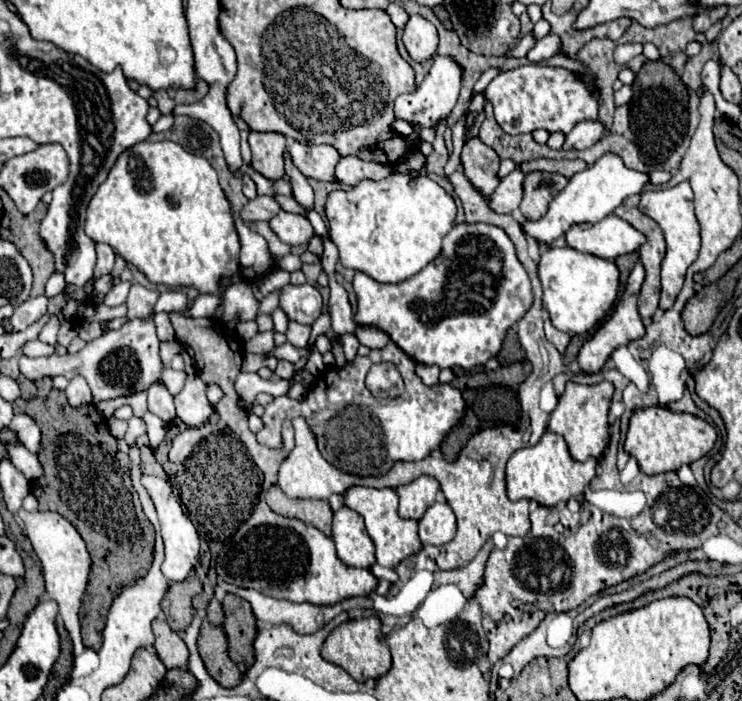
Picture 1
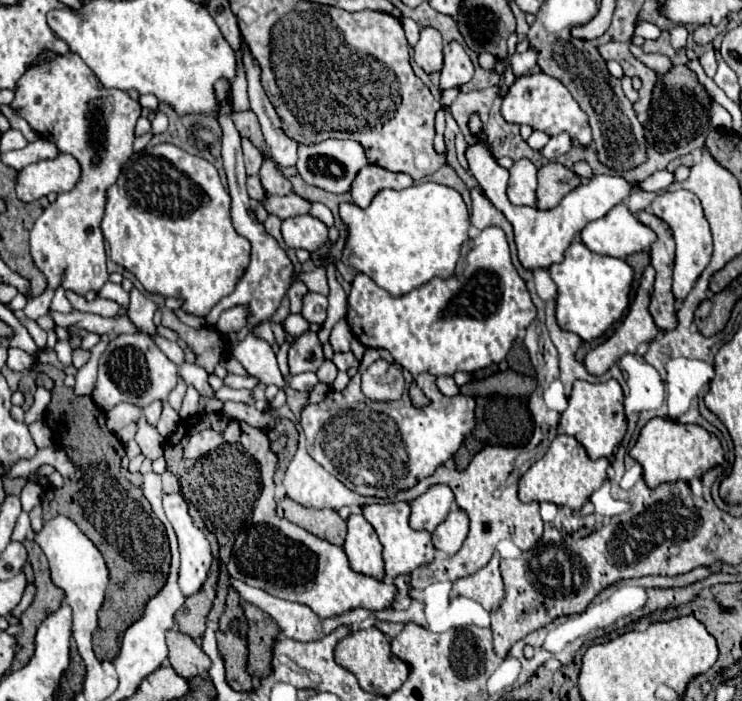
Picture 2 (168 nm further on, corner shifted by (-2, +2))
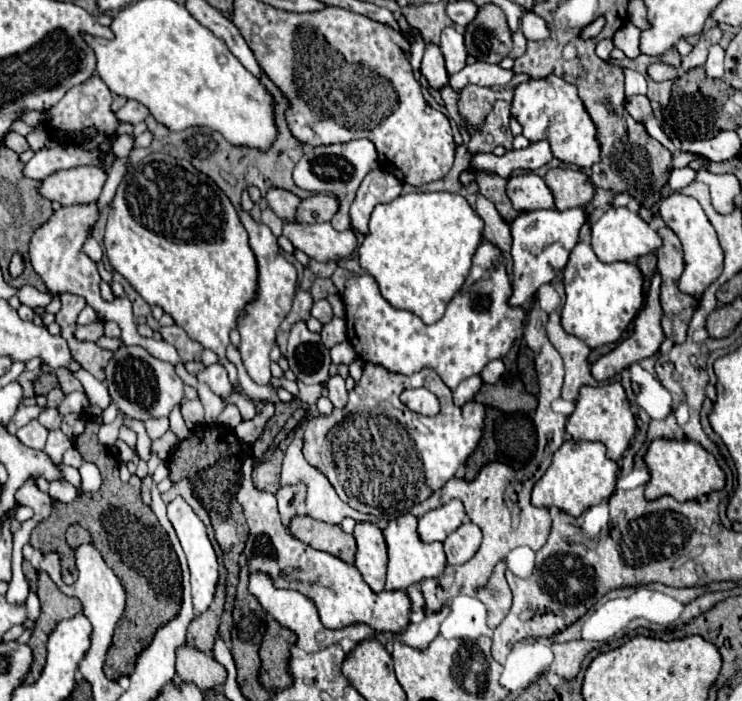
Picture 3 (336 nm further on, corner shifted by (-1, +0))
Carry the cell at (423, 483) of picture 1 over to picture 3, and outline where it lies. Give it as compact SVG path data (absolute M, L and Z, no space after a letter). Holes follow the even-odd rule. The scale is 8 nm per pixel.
M450 500L418 518L418 536L422 542L442 542L466 520L460 500Z

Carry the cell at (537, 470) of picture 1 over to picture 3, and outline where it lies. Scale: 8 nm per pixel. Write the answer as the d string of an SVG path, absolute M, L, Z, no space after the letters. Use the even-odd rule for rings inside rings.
M566 440L552 456L552 464L544 476L534 484L530 502L534 506L556 506L570 516L580 516L586 508L610 498L616 486L618 464L606 458L606 446L600 442L576 442Z

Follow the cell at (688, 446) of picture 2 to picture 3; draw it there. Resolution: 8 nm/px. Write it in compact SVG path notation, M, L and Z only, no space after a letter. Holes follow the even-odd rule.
M654 438L646 450L644 462L648 466L648 472L652 474L652 480L646 484L648 500L654 500L664 494L674 496L676 500L694 500L698 496L710 494L712 490L720 490L726 482L726 476L718 466L716 458L692 440Z

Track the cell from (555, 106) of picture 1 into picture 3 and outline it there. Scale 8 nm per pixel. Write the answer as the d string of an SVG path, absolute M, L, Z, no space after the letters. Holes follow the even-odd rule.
M546 76L518 84L512 100L512 116L522 124L524 136L530 142L550 140L554 144L552 150L556 158L572 162L584 170L590 170L590 166L598 162L600 148L596 142L596 126L584 110L576 88L562 78Z

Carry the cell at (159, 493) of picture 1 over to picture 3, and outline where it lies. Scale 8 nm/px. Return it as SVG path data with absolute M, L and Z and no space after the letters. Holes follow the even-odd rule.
M176 496L170 504L168 504L168 518L180 538L180 544L186 552L188 558L188 566L190 566L190 584L192 584L192 602L194 602L194 612L202 614L214 596L214 588L218 582L218 562L216 562L216 552L206 536L206 528L202 524L202 520L194 514L194 510L186 504L184 498Z

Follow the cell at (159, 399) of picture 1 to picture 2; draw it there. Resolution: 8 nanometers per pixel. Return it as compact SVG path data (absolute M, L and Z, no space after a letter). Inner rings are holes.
M161 402L149 404L149 406L143 410L143 414L145 414L145 418L147 418L147 422L149 422L151 426L157 426L159 416L161 416Z

